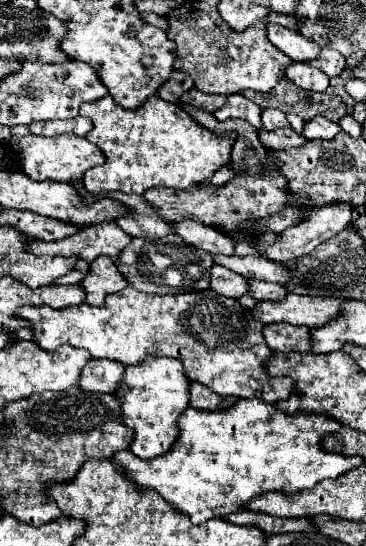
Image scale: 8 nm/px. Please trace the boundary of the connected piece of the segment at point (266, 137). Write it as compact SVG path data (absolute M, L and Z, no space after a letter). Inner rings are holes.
M289 126L281 128L277 132L269 132L269 130L261 128L261 130L257 130L257 134L259 134L261 144L265 148L271 148L271 150L283 150L283 148L291 148L291 146L299 146L299 144L305 144L307 142L301 134L297 134Z

